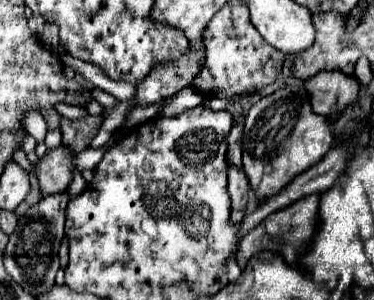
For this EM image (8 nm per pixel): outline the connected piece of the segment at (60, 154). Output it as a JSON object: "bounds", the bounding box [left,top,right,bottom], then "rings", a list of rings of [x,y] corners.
{"bounds":[36,147,72,195],"rings":[[[58,147],[54,151],[48,151],[36,165],[38,171],[38,183],[44,195],[50,193],[62,193],[66,191],[70,179],[72,179],[72,157],[66,147]]]}

